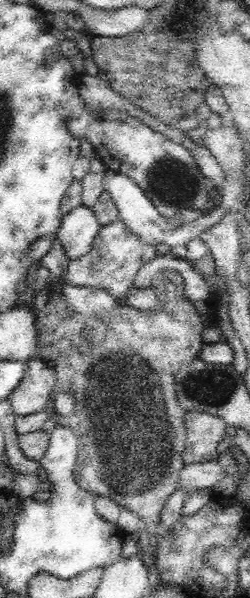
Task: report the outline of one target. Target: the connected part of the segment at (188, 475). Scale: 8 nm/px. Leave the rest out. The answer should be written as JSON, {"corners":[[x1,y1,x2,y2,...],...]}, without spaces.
{"corners":[[218,461,193,463,184,466,178,486,191,494,200,488,212,488,214,484,218,484,226,476,227,473,224,472,224,468,220,466]]}

